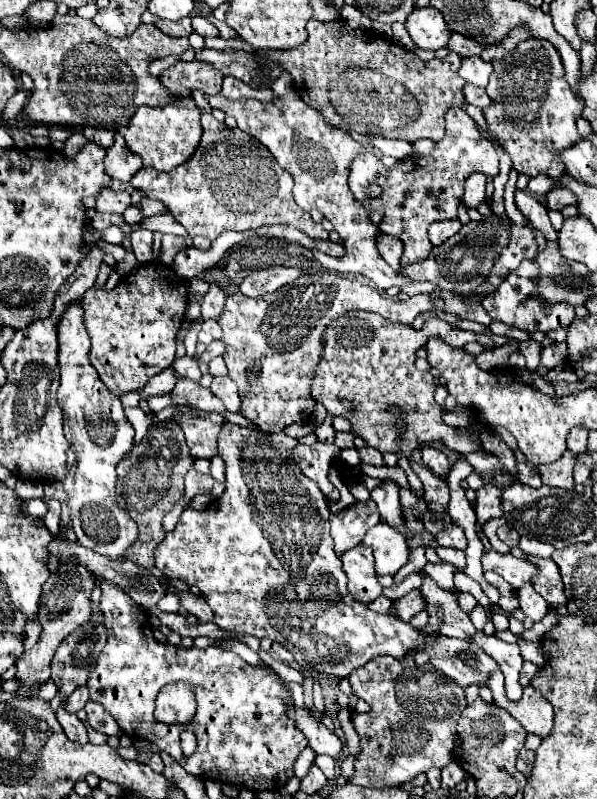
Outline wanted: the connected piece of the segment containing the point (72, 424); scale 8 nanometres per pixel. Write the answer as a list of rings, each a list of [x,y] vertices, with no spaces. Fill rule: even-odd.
[[[70,305],[58,325],[58,405],[64,415],[64,435],[76,453],[76,469],[68,471],[62,485],[68,493],[70,519],[76,539],[100,555],[124,559],[126,549],[132,547],[138,537],[138,525],[116,501],[116,465],[132,449],[134,427],[124,415],[120,397],[112,395],[108,387],[104,387],[88,359],[90,337],[84,329],[82,315],[82,305]]]

